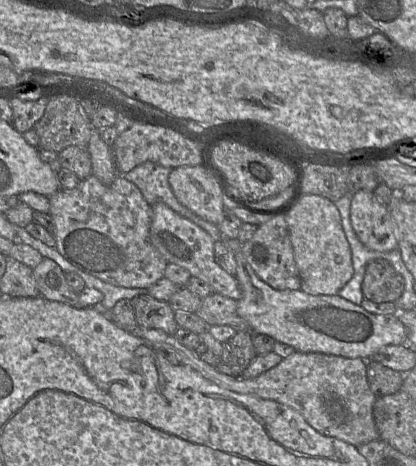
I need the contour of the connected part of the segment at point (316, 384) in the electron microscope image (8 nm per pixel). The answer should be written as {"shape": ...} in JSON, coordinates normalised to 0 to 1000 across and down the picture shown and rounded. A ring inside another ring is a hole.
{"shape":[[[329,702],[315,712],[368,745],[418,755],[440,783],[478,798],[493,813],[550,839],[659,858],[716,882],[733,903],[774,933],[829,946],[853,959],[911,942],[897,893],[906,850],[892,839],[882,813],[882,775],[868,768],[774,758],[709,755],[613,811],[553,809],[481,773],[416,719],[389,708]]]}

